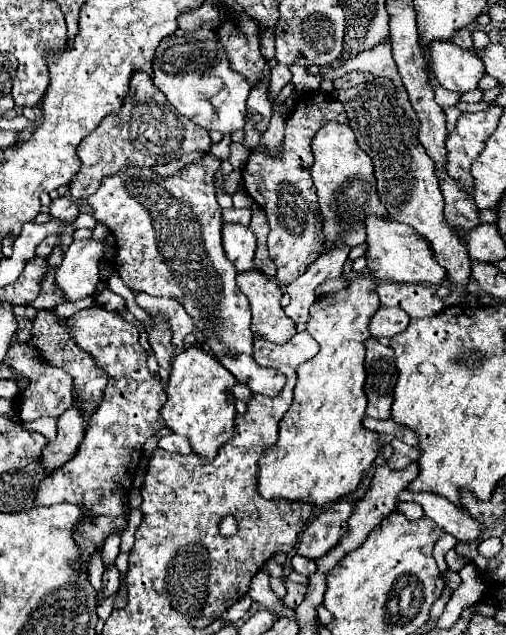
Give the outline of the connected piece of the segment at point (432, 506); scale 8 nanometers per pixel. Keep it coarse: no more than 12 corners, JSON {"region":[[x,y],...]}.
{"region":[[403,490],[459,542],[477,540],[479,522],[439,494]]}

